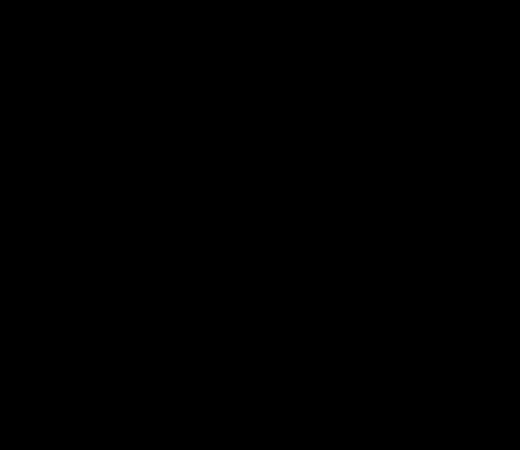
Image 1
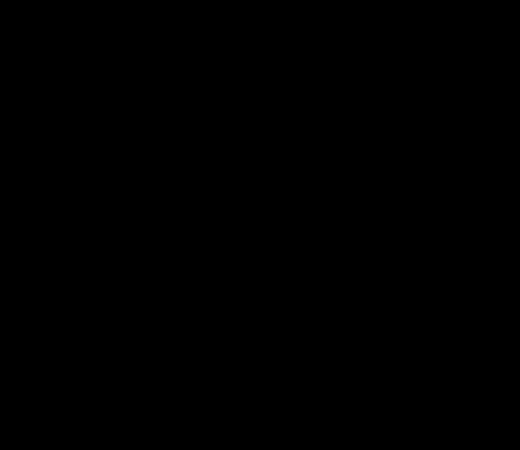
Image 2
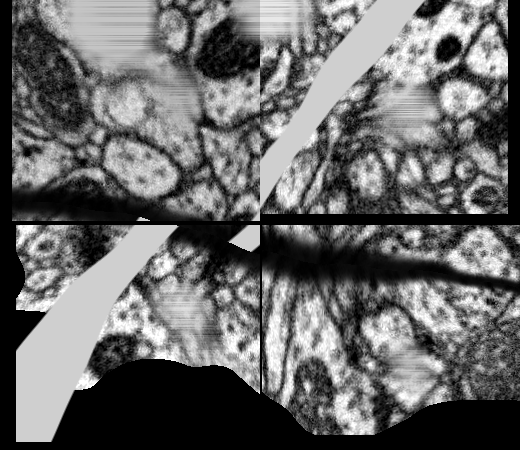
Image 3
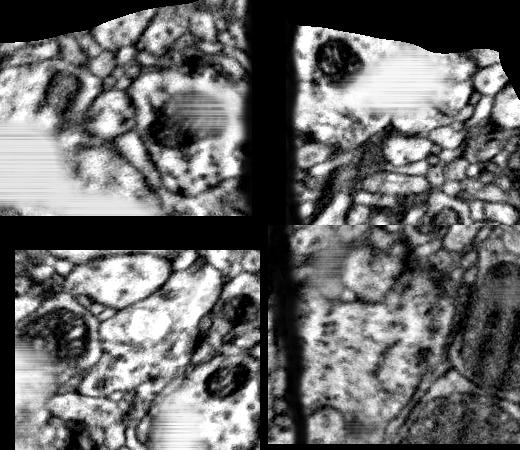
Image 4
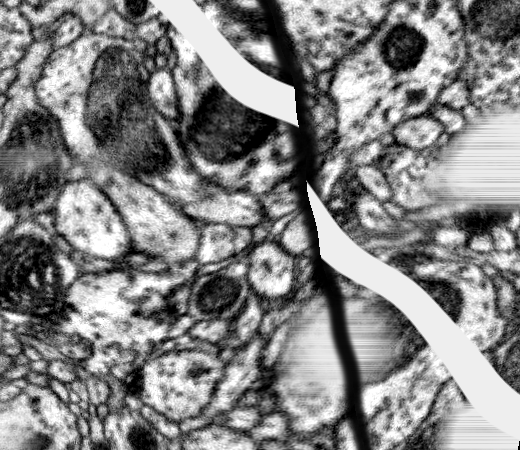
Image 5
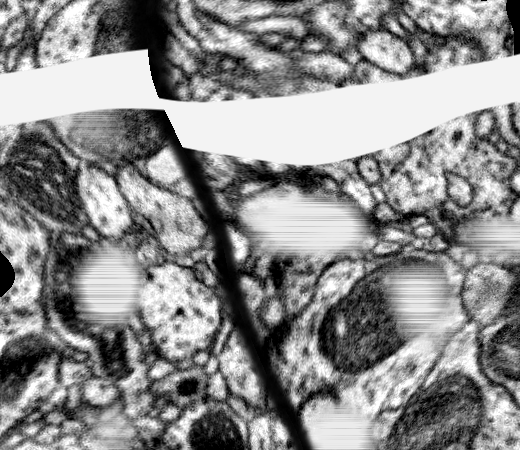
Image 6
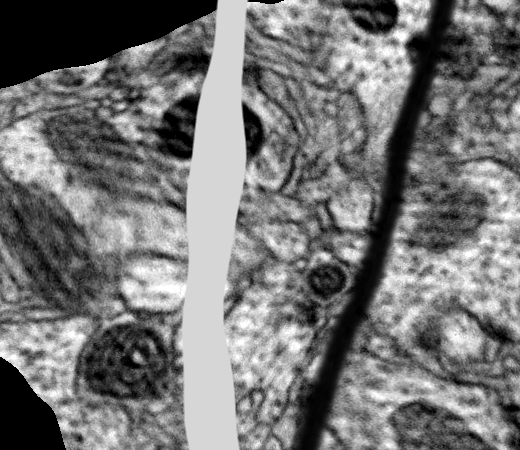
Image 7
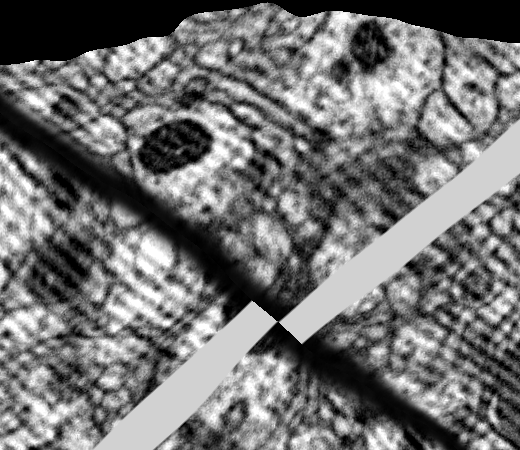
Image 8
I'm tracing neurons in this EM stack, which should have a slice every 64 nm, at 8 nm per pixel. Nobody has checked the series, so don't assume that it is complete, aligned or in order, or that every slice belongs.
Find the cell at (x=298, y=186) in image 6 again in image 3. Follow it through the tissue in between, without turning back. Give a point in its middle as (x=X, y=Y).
(x=292, y=180)

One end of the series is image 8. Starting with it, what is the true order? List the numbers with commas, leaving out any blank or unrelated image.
8, 4, 3, 7, 5, 6

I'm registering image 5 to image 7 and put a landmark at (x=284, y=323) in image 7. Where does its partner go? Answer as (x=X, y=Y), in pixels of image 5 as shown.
(x=147, y=312)

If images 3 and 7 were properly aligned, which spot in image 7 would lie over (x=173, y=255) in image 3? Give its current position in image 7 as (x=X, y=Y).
(x=264, y=423)

